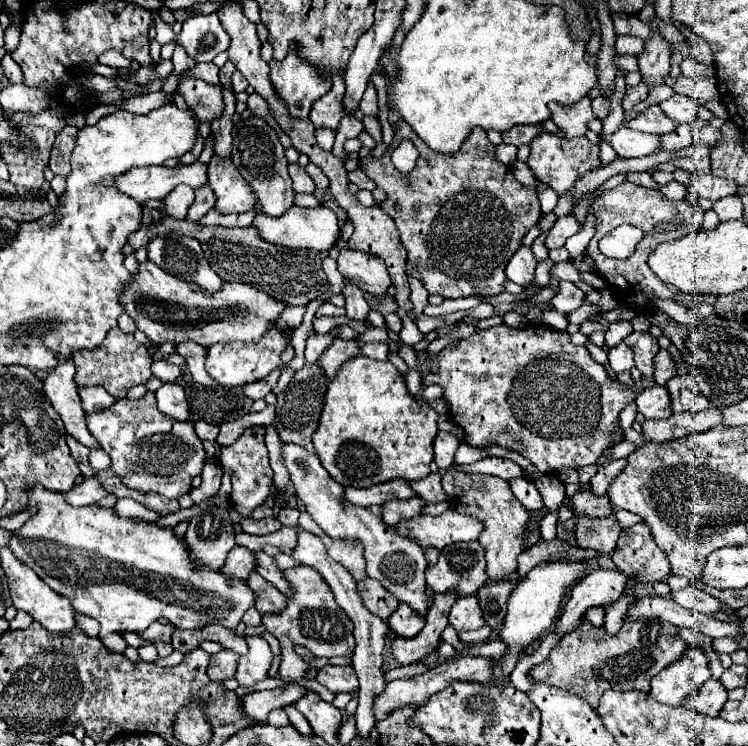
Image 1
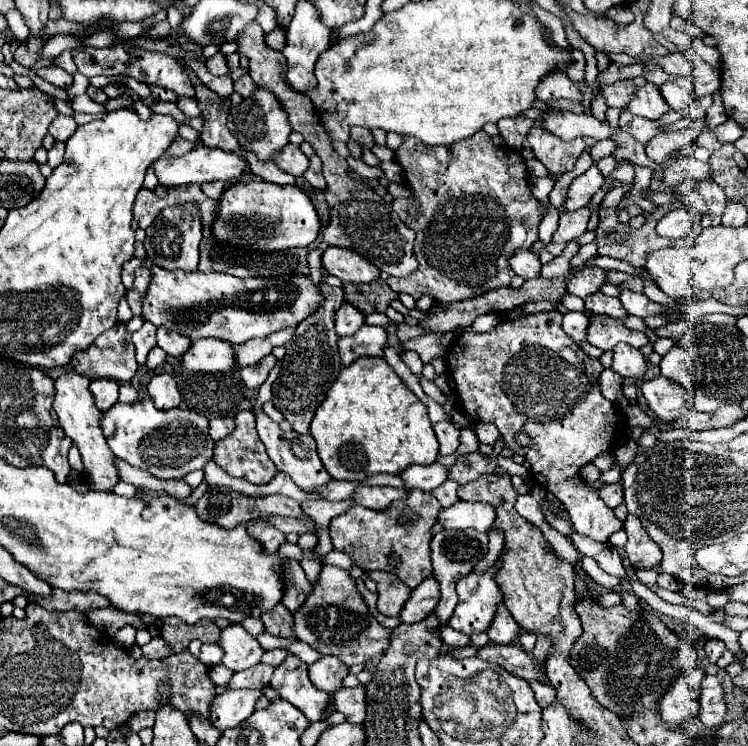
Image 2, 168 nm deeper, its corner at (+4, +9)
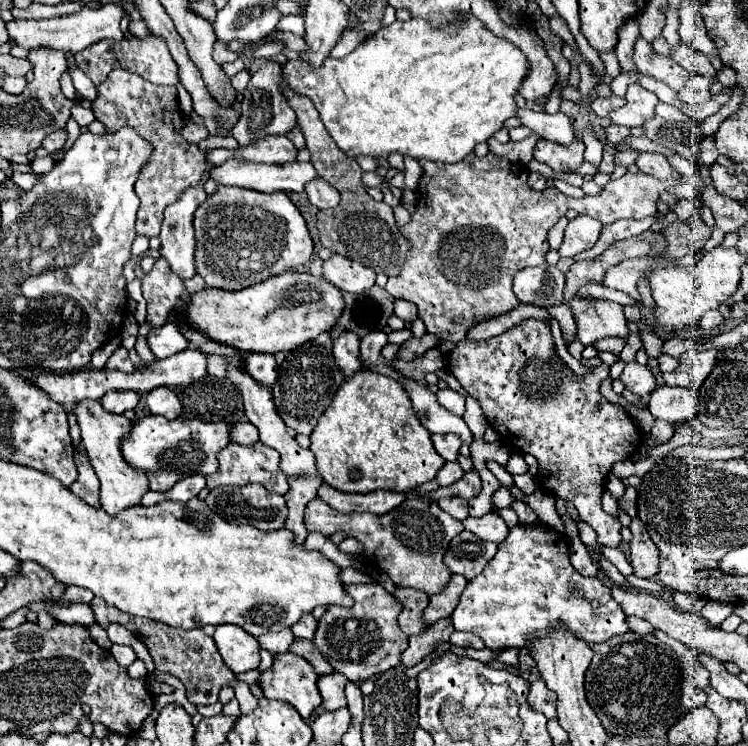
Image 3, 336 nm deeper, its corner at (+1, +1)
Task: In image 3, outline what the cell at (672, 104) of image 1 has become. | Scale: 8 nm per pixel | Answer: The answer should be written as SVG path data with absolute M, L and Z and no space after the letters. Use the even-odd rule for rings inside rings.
M692 74L690 80L686 82L686 86L678 92L682 102L698 106L706 100L710 100L710 86L716 82L716 78L708 78L708 76L696 76Z

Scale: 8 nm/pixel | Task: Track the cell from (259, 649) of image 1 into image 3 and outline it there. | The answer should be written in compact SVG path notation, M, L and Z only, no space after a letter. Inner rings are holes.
M234 624L216 626L214 642L232 672L246 672L254 670L260 664L260 644L254 636Z

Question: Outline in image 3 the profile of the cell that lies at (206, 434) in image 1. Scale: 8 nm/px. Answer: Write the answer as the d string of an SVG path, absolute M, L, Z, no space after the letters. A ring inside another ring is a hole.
M238 422L232 428L232 438L236 444L244 444L244 446L256 444L258 442L258 428L254 428L254 424L250 424L250 422Z

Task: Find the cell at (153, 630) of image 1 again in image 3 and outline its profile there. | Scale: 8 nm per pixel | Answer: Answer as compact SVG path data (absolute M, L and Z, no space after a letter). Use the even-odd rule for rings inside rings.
M32 604L30 610L40 612L44 610L48 616L56 618L62 624L80 624L80 626L92 626L96 624L94 614L90 612L88 604Z

